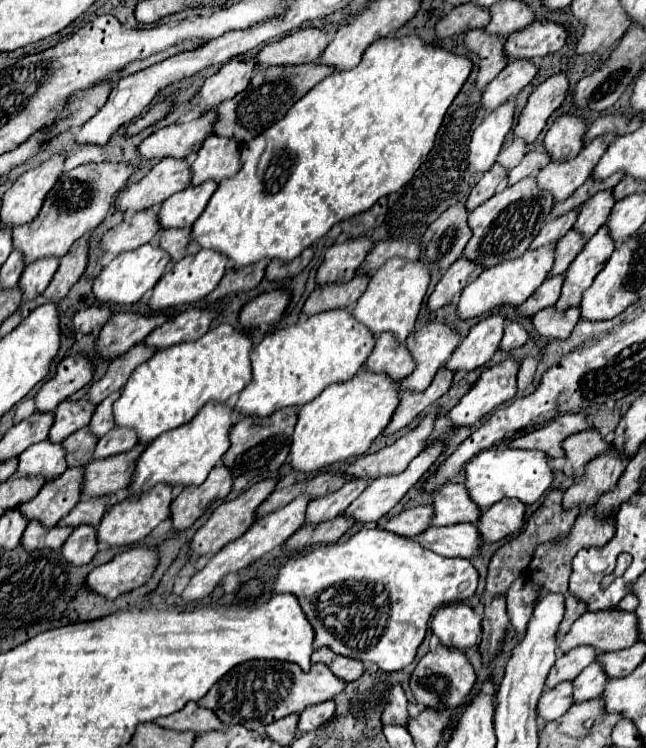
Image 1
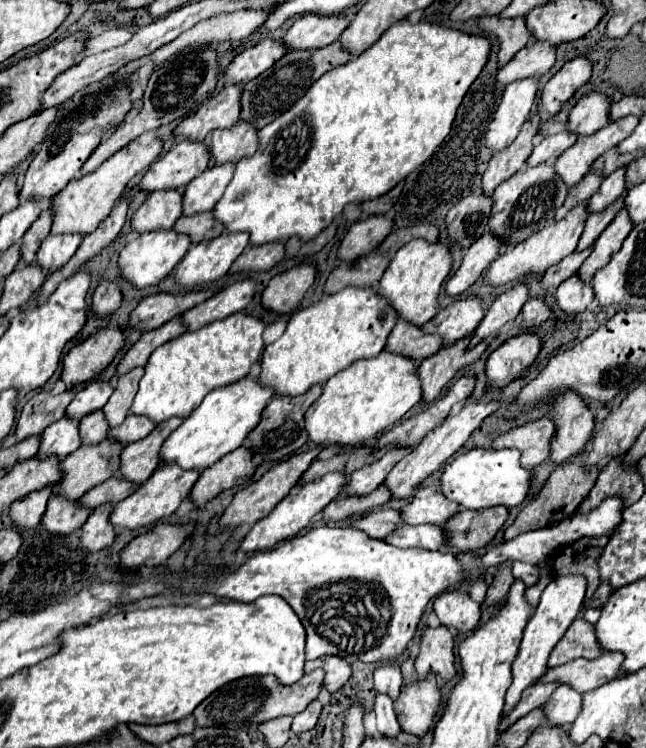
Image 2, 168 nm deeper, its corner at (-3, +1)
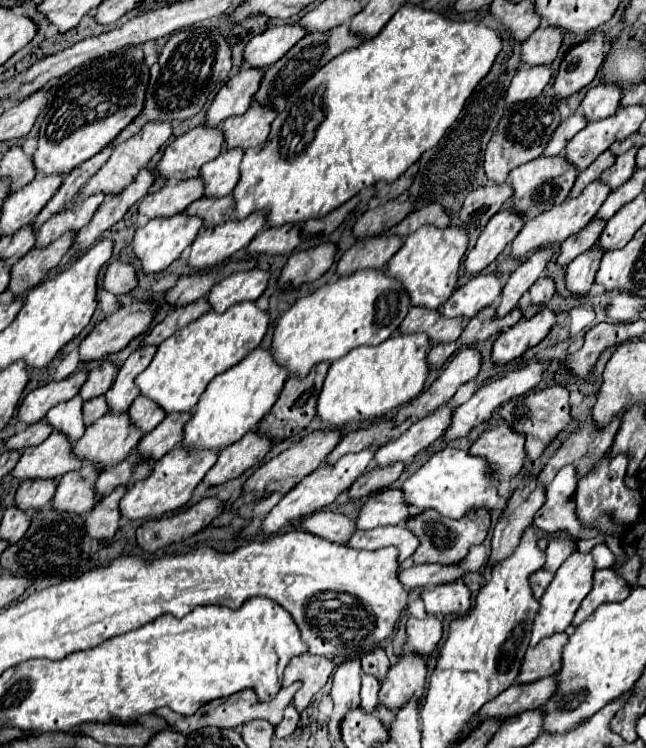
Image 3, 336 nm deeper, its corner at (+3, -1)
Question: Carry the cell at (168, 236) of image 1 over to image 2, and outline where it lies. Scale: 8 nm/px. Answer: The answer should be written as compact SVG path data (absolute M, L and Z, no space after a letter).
M200 213L200 215L190 215L190 217L184 217L184 215L182 215L182 217L176 221L174 231L188 235L190 241L192 241L192 245L196 245L196 243L204 241L206 233L208 233L214 225L216 225L216 223L214 223L212 213Z

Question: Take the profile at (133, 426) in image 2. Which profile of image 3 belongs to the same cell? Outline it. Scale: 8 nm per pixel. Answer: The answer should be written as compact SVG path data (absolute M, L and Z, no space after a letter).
M140 395L130 405L128 415L134 421L134 425L142 429L142 433L150 433L156 425L162 423L162 419L166 417L166 411L162 411L162 407L158 407L156 403L150 403L150 399Z

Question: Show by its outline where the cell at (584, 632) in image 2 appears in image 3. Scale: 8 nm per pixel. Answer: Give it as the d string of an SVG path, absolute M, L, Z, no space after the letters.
M556 633L552 637L542 639L538 647L530 647L522 659L522 667L516 683L532 683L542 677L554 675L562 665L562 647L566 645L566 635Z

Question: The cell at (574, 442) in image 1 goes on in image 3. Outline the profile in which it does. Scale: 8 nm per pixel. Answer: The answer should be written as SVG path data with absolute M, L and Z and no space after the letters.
M552 385L546 387L542 391L536 393L528 393L524 397L516 397L510 399L508 403L504 403L498 409L498 415L502 415L504 423L526 437L526 457L528 459L538 459L544 449L548 447L548 443L570 423L570 401L568 401L568 391L560 385Z

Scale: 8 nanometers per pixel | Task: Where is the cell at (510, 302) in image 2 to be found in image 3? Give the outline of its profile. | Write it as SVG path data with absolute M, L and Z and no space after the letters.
M542 249L542 251L536 251L534 255L530 255L508 279L504 291L502 291L502 297L500 297L500 303L498 303L498 313L496 317L504 317L508 315L516 303L520 301L520 297L536 283L536 279L544 273L548 261L552 259L554 251L552 249Z

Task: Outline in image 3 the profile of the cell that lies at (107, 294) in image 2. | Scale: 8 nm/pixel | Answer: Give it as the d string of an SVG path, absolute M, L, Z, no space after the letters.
M114 261L104 275L104 289L118 295L126 295L130 293L134 287L138 285L136 279L136 269L134 265L126 263L126 261Z

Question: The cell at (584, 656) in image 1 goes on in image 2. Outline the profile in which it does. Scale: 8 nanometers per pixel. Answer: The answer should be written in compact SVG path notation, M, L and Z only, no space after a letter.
M550 681L550 683L534 683L530 689L524 691L520 703L516 705L516 709L498 725L498 731L506 729L508 725L512 725L514 721L518 721L520 717L524 717L526 713L530 713L532 709L544 705L544 701L548 701L548 697L554 693L554 689L560 687L560 681Z

